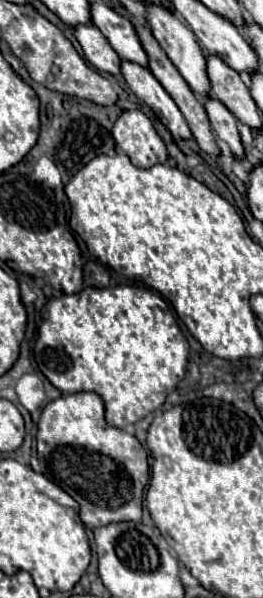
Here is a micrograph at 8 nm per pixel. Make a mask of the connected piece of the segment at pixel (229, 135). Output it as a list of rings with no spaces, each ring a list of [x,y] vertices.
[[[213,97],[205,101],[205,111],[209,115],[209,121],[211,121],[211,127],[215,129],[215,133],[229,145],[231,153],[237,159],[243,159],[245,149],[243,149],[243,143],[241,143],[241,137],[239,137],[237,119],[225,109],[225,105],[221,105],[221,101],[217,101]]]

